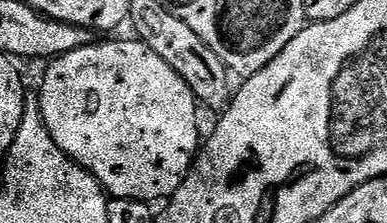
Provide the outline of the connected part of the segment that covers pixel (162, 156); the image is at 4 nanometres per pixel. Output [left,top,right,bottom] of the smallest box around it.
[38,37,202,203]

